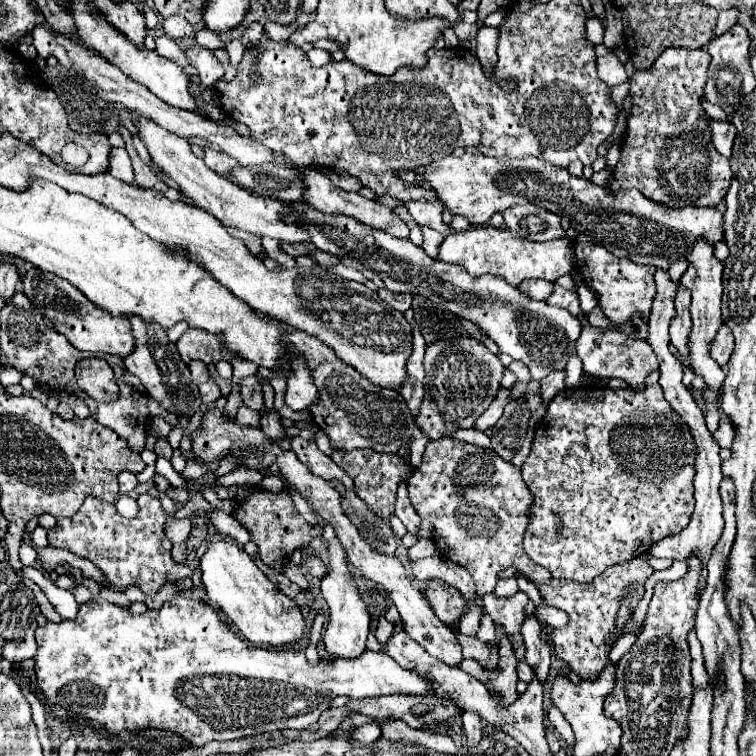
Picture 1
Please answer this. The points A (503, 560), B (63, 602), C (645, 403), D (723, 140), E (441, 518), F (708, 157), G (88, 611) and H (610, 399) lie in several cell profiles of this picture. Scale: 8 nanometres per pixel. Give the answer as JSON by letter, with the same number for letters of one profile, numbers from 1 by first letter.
{"A":1,"B":2,"C":3,"D":4,"E":1,"F":5,"G":6,"H":3}

